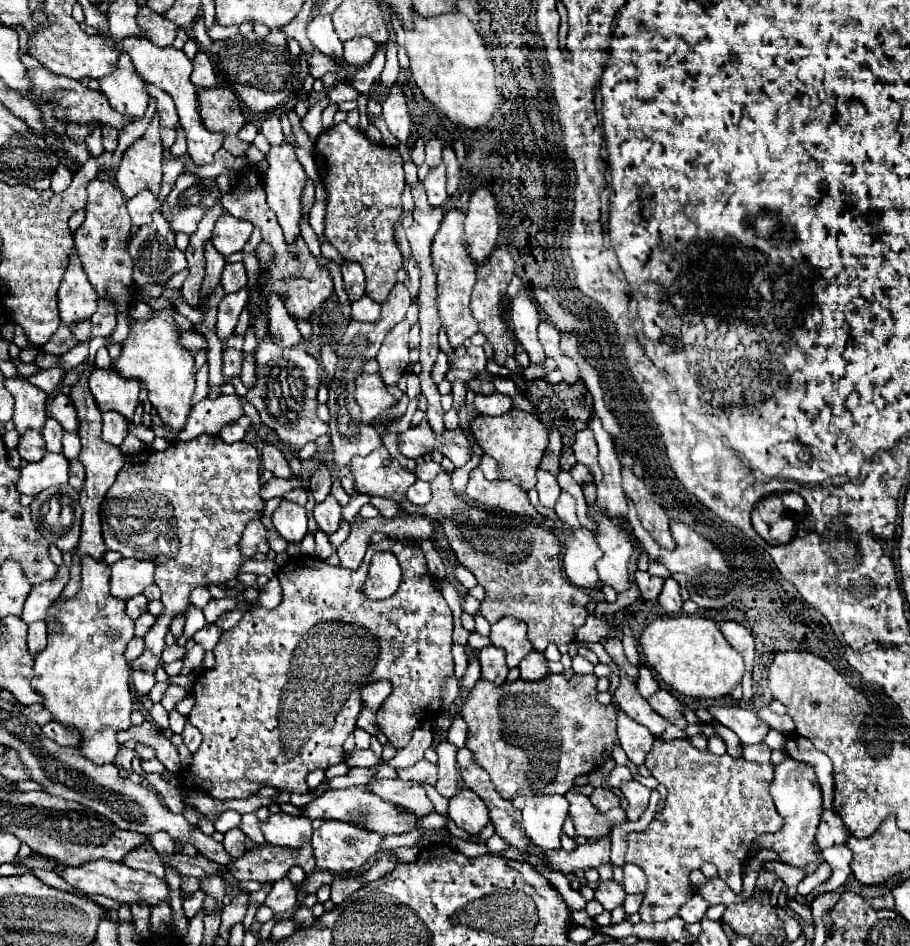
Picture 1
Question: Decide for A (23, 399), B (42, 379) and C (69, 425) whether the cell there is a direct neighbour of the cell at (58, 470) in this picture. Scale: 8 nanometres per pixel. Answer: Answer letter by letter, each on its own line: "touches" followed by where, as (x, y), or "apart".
A: apart
B: apart
C: apart

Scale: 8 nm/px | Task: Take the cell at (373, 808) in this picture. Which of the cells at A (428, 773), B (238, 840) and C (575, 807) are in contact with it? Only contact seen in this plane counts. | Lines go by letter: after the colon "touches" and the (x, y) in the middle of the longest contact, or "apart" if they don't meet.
A: apart
B: apart
C: apart

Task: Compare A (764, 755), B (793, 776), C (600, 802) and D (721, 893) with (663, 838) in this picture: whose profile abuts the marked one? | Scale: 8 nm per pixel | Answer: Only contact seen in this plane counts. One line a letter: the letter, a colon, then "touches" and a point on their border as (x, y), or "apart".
A: touches (755, 762)
B: touches (776, 810)
C: apart
D: touches (727, 885)

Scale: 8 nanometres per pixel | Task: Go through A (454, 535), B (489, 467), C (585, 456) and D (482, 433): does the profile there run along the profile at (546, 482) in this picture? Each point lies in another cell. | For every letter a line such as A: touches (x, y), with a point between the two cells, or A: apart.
A: apart
B: apart
C: apart
D: touches (535, 477)

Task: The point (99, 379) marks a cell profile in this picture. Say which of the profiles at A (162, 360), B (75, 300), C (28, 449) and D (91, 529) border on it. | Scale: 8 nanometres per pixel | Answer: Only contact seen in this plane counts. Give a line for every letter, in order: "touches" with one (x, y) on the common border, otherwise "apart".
A: touches (127, 377)
B: apart
C: apart
D: touches (91, 392)

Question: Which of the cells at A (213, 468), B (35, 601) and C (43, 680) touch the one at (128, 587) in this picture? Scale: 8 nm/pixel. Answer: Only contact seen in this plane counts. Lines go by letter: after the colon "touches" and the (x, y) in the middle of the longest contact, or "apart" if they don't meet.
A: touches (145, 559)
B: apart
C: touches (109, 587)

